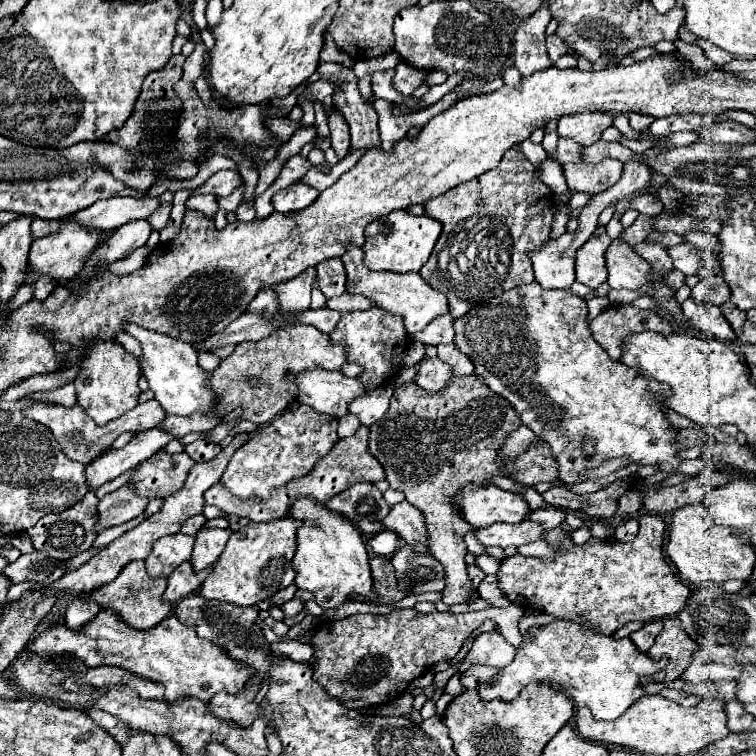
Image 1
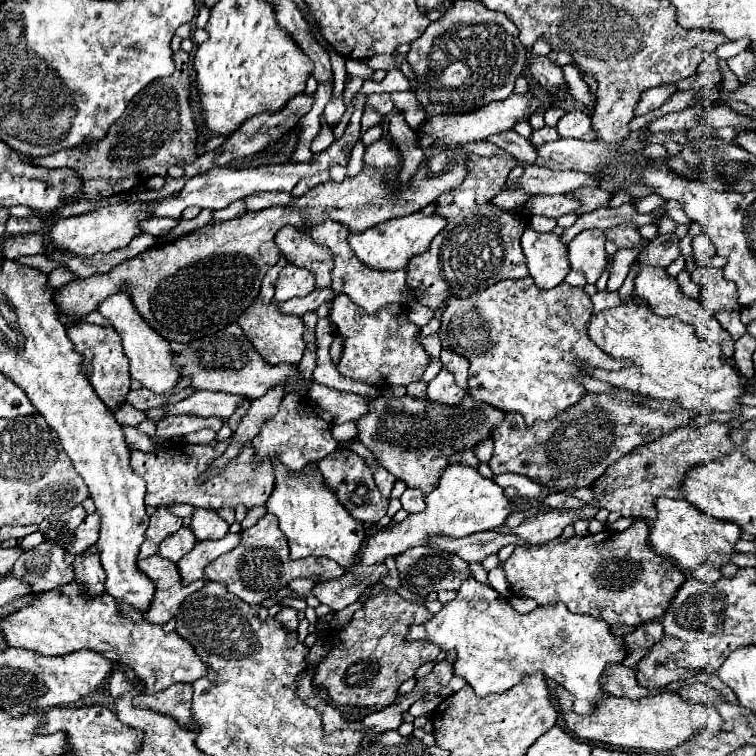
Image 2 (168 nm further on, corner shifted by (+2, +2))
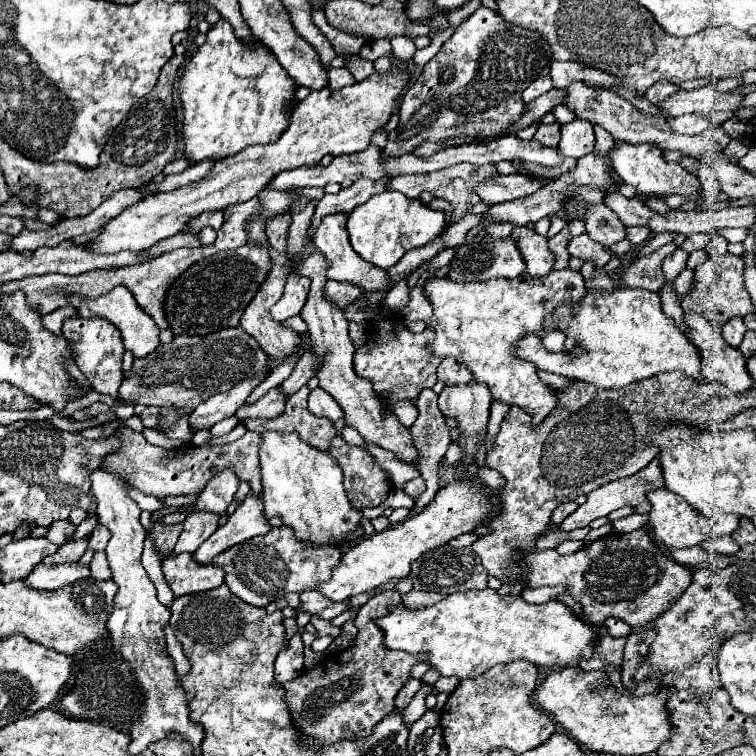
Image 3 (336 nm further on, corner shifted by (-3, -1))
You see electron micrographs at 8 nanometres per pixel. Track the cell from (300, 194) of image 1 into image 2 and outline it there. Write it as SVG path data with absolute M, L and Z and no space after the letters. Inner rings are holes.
M257 192L257 194L251 194L243 200L245 200L247 212L259 212L259 210L279 206L279 204L287 206L289 202L293 202L293 196L287 192Z

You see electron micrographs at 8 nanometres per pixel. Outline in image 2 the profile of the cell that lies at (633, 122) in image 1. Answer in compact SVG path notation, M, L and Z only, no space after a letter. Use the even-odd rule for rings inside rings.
M665 84L665 86L649 88L647 92L641 94L641 102L639 102L635 114L637 114L637 116L643 116L643 114L647 114L647 112L651 112L651 110L655 110L655 108L661 108L661 106L669 100L669 96L671 96L673 92L677 92L677 84L671 84L671 86Z

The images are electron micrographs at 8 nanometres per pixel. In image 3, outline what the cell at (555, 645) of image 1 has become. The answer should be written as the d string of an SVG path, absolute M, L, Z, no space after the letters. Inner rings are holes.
M494 589L484 591L460 591L452 593L440 603L412 611L408 607L390 609L390 613L378 619L380 629L384 631L384 645L390 649L402 649L408 653L430 653L430 665L436 667L444 677L460 677L460 679L476 679L484 675L498 663L512 663L512 661L530 661L540 667L548 669L564 669L580 667L580 659L592 659L598 647L600 629L586 625L564 605L562 601L548 601L544 605L528 605L522 597L502 597Z

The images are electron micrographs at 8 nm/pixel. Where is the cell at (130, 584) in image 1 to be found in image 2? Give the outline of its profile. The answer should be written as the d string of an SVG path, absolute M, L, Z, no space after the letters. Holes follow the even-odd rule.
M151 556L145 560L139 560L139 570L145 572L157 586L155 590L155 598L151 602L149 612L143 614L145 620L153 622L153 624L165 624L169 622L181 602L193 594L195 590L199 590L205 584L205 578L199 582L191 582L191 584L183 584L183 580L179 578L179 568L175 562L165 560L161 556Z

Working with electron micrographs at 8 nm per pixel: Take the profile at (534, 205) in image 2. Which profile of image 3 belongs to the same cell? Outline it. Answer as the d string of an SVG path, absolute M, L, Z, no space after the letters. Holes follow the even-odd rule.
M604 203L586 205L586 209L582 213L582 219L586 223L588 235L604 247L610 247L610 245L628 237L628 231L626 231L628 227Z

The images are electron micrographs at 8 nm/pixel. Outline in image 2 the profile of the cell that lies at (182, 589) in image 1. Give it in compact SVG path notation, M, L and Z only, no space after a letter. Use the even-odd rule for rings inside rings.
M229 532L229 534L225 534L225 536L219 538L219 540L201 540L201 542L197 542L195 548L193 548L191 552L187 552L187 554L177 562L179 572L181 572L181 576L183 576L183 582L187 584L187 582L201 580L201 578L205 576L205 574L203 574L205 566L207 566L211 560L219 558L221 554L233 550L233 548L239 544L239 540L241 540L241 534L231 534L231 532Z

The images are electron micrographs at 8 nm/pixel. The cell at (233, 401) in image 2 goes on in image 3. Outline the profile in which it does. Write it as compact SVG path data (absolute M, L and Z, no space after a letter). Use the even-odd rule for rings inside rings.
M276 387L270 389L264 397L260 397L256 403L244 403L238 411L236 411L236 417L238 421L244 421L244 419L254 419L254 417L264 417L264 419L270 419L270 417L276 417L284 411L284 401L280 401L280 393L276 393Z

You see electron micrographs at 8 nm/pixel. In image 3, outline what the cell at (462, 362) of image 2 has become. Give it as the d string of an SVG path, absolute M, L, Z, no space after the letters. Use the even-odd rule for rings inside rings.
M444 357L438 365L438 379L444 385L462 385L472 381L472 371L464 363L458 363L458 359Z

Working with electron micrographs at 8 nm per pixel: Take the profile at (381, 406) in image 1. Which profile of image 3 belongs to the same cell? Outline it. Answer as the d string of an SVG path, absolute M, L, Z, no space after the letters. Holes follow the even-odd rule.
M316 387L316 389L310 391L308 409L310 409L314 415L318 415L318 417L330 419L332 423L336 423L338 419L344 417L344 411L340 409L340 405L338 405L326 391L322 391L320 387Z

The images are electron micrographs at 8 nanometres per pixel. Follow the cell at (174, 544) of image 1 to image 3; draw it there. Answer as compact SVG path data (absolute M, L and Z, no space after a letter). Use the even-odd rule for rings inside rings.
M194 511L184 521L184 531L174 547L174 555L180 553L194 553L200 543L204 543L216 529L218 529L220 517L214 513L200 513Z

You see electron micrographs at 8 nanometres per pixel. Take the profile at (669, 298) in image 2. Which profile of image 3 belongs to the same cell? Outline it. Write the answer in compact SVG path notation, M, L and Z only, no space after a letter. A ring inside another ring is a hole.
M684 313L684 323L686 323L686 333L694 341L694 345L700 349L702 355L702 371L710 381L720 381L726 385L730 391L738 393L748 387L752 387L752 377L746 371L746 359L738 353L736 347L728 345L722 337L722 331L716 331L716 327L702 315L702 313Z

